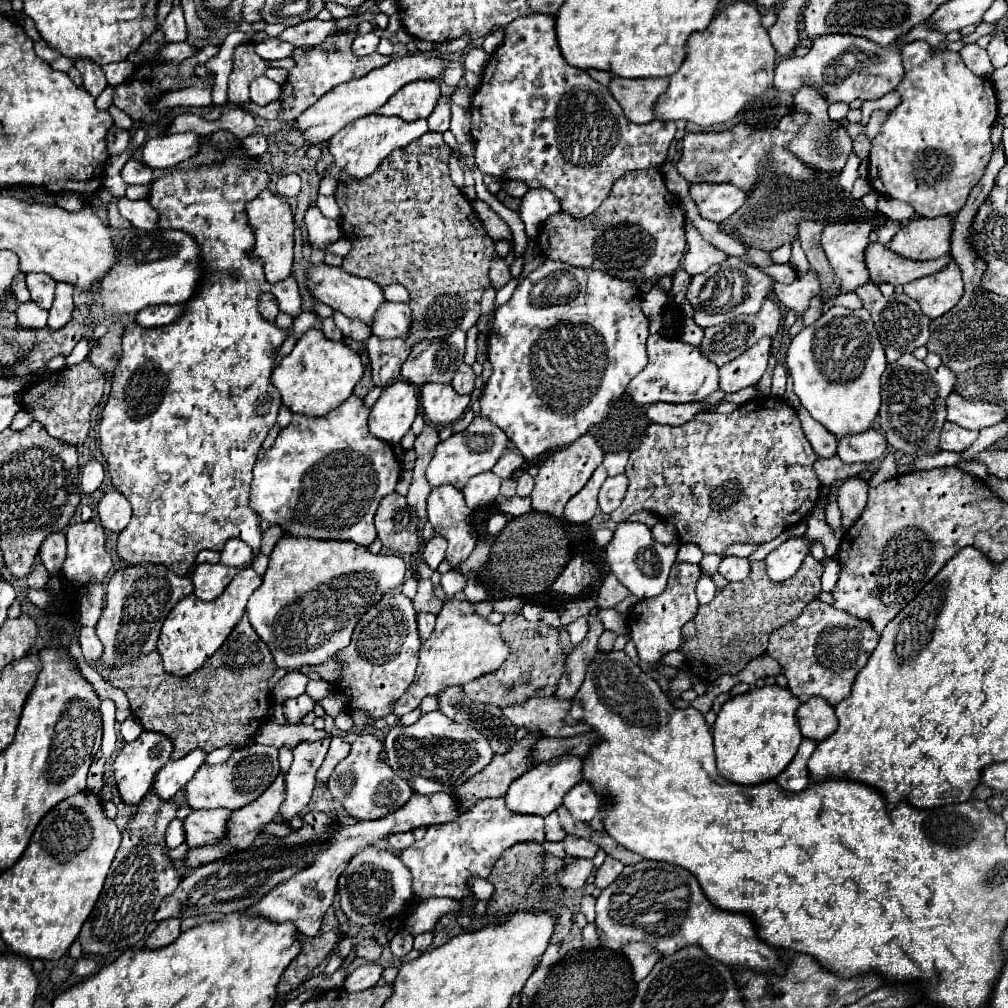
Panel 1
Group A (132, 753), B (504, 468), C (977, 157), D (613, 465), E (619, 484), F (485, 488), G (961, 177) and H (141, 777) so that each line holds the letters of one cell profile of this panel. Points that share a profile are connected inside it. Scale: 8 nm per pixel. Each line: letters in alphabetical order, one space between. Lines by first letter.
A H
B
C G
D
E
F

